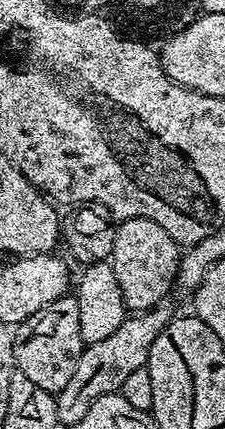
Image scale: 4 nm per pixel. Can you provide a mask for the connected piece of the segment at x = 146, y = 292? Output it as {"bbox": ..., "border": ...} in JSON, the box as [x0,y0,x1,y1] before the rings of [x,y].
{"bbox":[110,218,180,314],"border":[[[148,218],[123,220],[116,227],[116,242],[110,255],[116,282],[124,294],[124,302],[131,313],[137,314],[161,305],[170,291],[175,291],[178,278],[180,245]]]}

